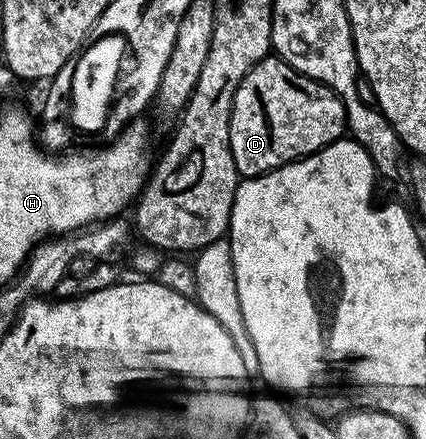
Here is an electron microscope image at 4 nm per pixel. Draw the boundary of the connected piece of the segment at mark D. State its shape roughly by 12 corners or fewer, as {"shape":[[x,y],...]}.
{"shape":[[263,59],[233,97],[243,177],[344,138],[324,83]]}

